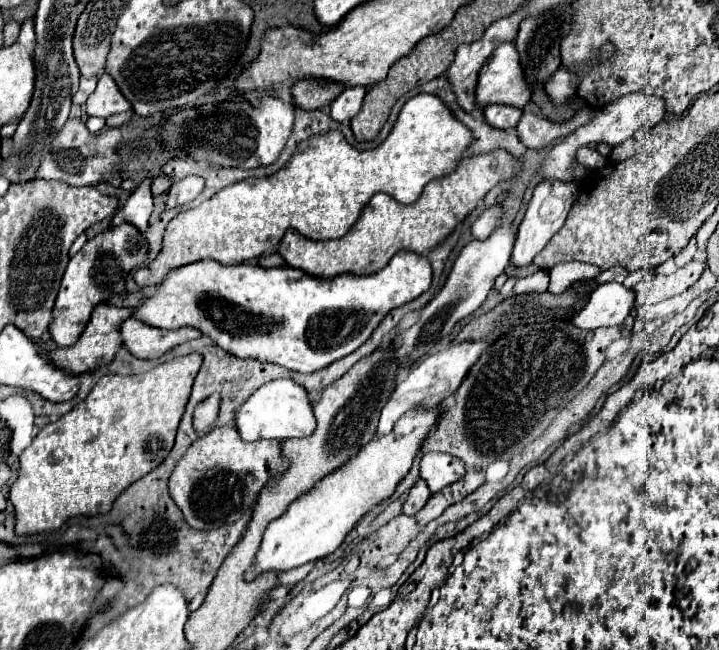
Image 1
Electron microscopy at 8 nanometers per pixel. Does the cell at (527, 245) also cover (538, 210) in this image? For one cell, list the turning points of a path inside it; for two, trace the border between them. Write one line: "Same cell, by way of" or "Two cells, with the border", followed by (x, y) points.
Same cell, by way of (534, 226)

